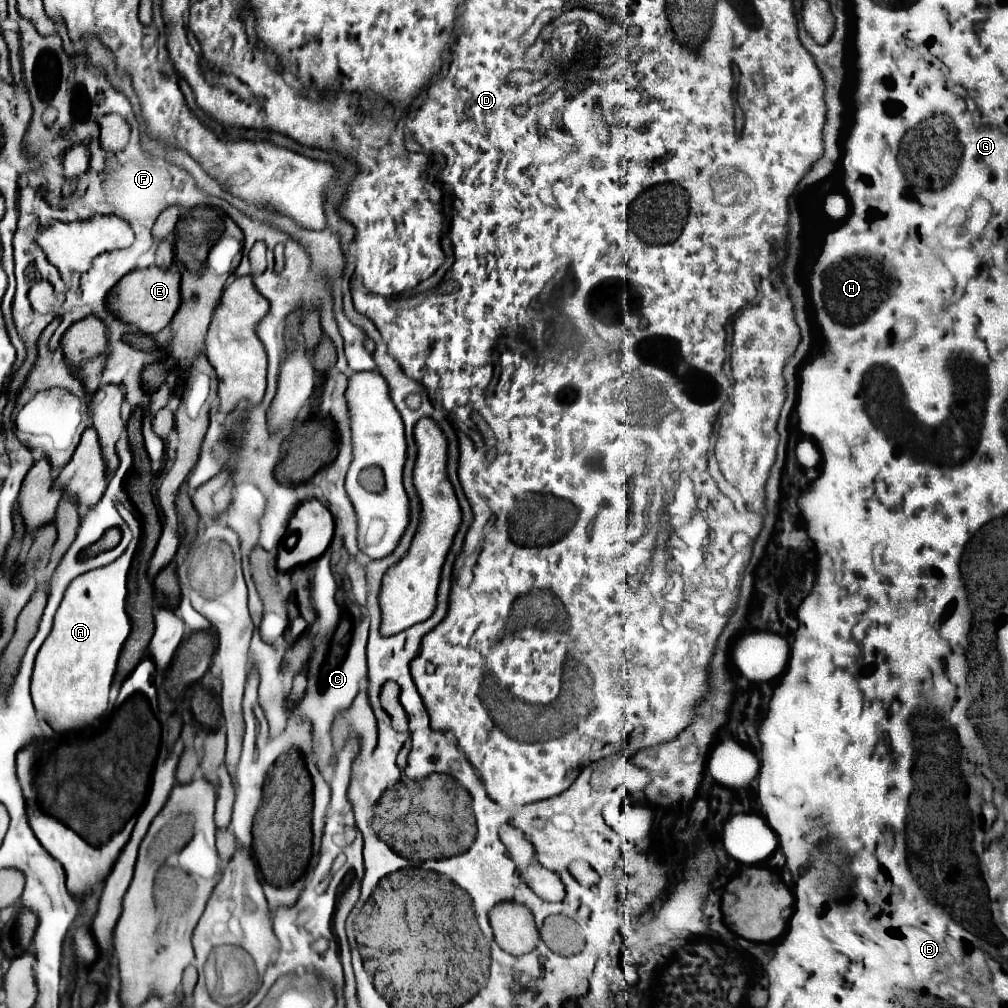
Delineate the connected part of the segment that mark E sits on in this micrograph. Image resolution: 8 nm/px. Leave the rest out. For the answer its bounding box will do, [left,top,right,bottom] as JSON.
[108,265,180,335]

